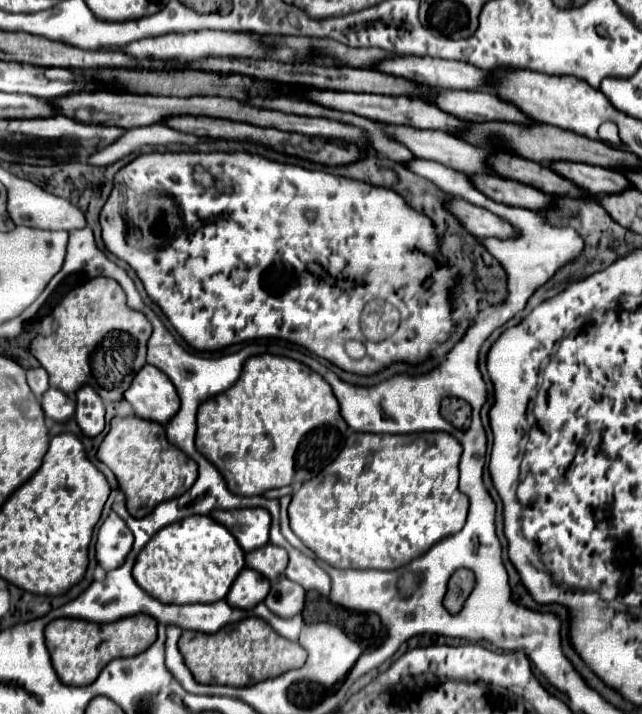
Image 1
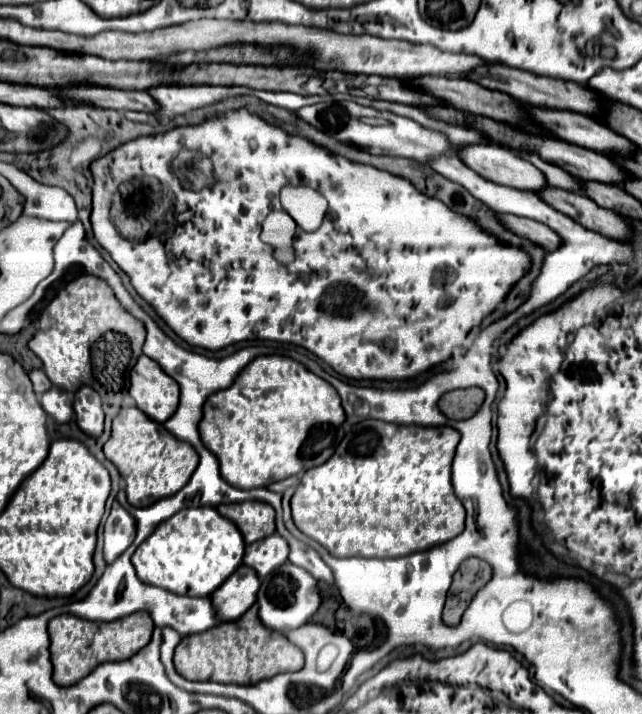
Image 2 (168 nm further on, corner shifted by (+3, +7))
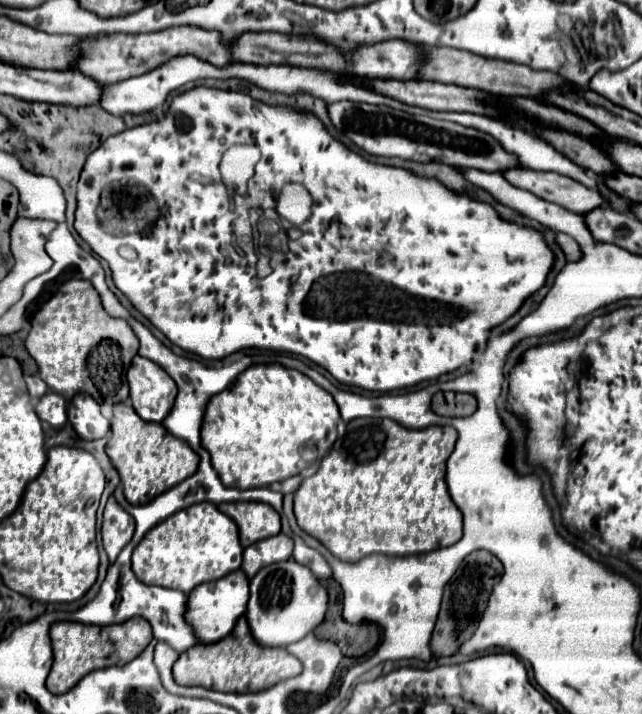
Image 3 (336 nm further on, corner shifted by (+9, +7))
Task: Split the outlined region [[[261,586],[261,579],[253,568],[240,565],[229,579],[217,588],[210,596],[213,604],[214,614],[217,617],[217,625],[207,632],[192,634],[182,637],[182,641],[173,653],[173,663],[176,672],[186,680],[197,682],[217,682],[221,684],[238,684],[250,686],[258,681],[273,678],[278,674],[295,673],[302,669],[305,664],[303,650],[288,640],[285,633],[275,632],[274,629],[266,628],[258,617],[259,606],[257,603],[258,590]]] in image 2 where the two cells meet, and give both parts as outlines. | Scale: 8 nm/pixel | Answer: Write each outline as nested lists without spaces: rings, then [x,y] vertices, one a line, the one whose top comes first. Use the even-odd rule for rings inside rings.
[[[240,565],[229,579],[210,596],[217,623],[239,620],[257,603],[261,579],[253,568]]]
[[[254,603],[249,610],[239,618],[239,620],[217,623],[207,632],[192,634],[182,637],[182,641],[173,653],[173,663],[176,672],[186,678],[186,680],[197,682],[217,682],[221,684],[238,684],[250,686],[258,681],[273,678],[278,674],[295,673],[302,669],[305,664],[303,650],[288,640],[285,633],[275,632],[274,629],[266,628],[258,617],[259,606]]]

